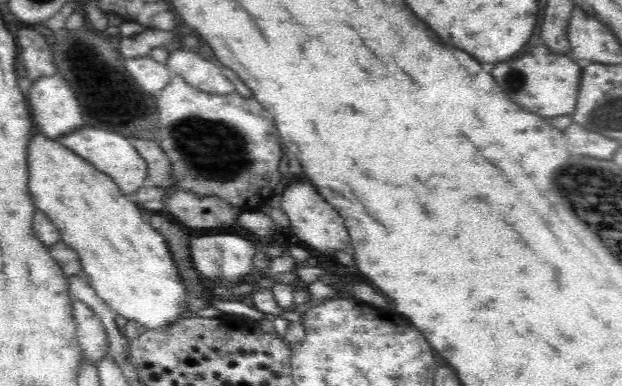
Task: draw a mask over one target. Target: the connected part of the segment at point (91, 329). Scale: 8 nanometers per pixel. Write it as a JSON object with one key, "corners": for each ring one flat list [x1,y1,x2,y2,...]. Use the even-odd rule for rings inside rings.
{"corners":[[80,301,73,302,73,318,83,362,96,366,108,356,108,337,101,319]]}

